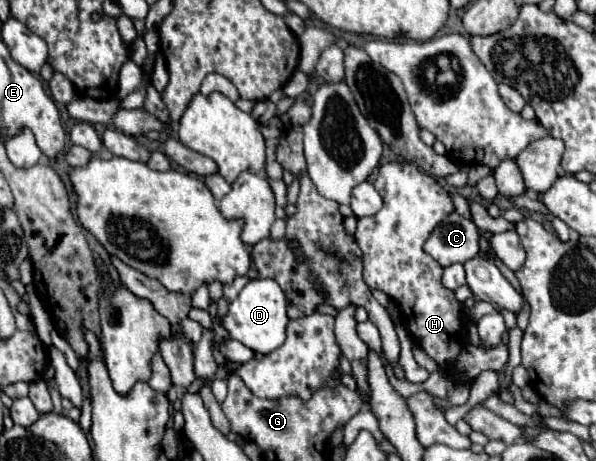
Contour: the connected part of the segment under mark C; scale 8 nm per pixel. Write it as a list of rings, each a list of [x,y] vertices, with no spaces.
[[[451,212],[433,230],[423,250],[443,268],[455,262],[467,262],[479,254],[479,228],[473,220]]]

